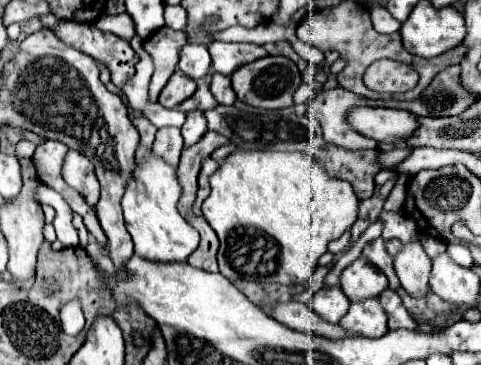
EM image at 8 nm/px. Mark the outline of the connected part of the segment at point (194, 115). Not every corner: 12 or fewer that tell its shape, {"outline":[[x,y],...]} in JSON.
{"outline":[[201,110],[187,112],[181,134],[185,146],[207,132]]}

